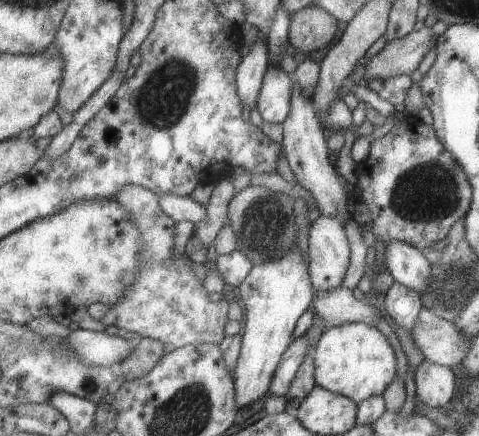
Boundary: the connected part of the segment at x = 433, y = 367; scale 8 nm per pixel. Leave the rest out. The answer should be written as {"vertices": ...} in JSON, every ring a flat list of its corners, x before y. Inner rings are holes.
{"vertices":[[423,360,413,376,416,396,428,407,440,409,447,406,456,392,456,380,450,367]]}

